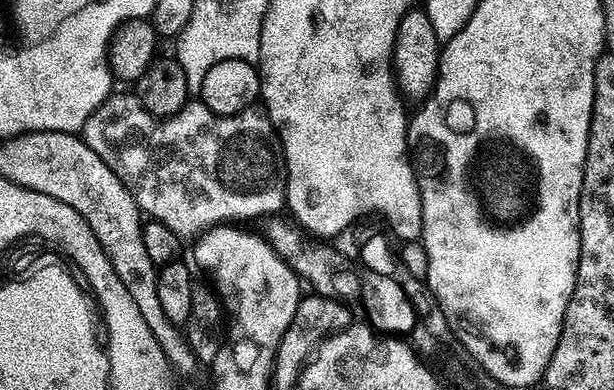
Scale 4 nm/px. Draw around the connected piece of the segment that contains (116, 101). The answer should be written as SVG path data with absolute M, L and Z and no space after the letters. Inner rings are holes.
M117 90L109 95L109 97L94 110L91 114L91 118L87 118L83 129L83 139L87 146L91 146L91 150L95 150L95 154L99 154L99 158L103 158L103 162L107 162L107 166L111 166L111 170L121 179L123 186L127 186L127 190L131 190L131 194L135 198L135 202L141 208L142 213L144 213L146 217L159 221L163 226L175 230L175 234L179 237L188 238L188 236L190 236L190 238L196 238L200 236L206 228L212 228L226 222L243 222L239 220L247 220L251 216L268 218L280 213L282 209L286 207L285 158L281 153L281 137L277 135L276 128L274 128L273 123L269 121L264 111L250 110L248 112L240 112L234 116L217 116L206 104L190 102L184 104L173 116L167 116L160 120L141 105L141 99L132 91L120 92L120 90Z

